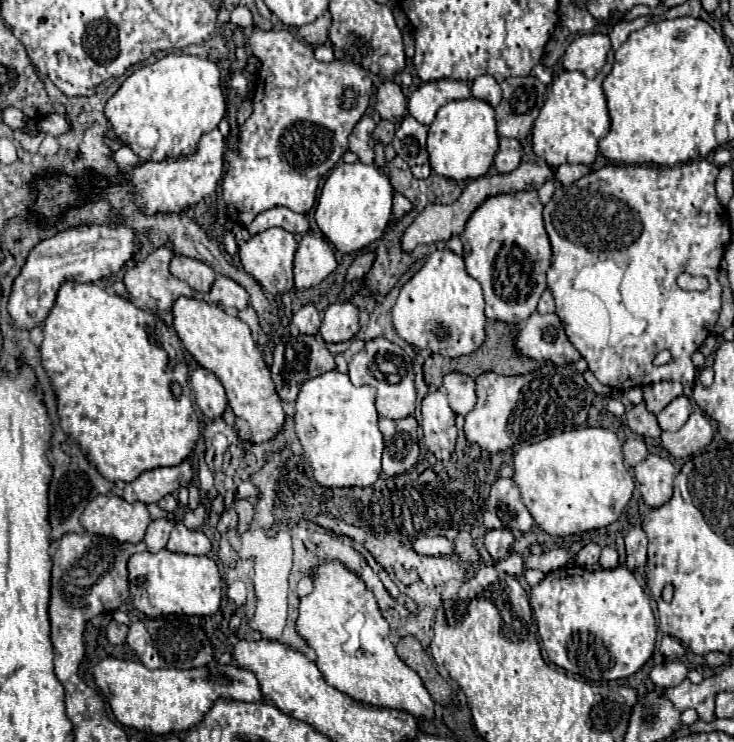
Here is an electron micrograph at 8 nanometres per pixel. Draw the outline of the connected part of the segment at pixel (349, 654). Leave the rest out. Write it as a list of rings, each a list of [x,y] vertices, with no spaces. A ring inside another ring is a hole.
[[[340,563],[316,567],[314,591],[300,599],[298,633],[316,651],[316,665],[338,691],[368,703],[406,711],[422,721],[434,719],[434,701],[422,679],[398,655],[388,639],[388,623],[378,611],[372,591]]]

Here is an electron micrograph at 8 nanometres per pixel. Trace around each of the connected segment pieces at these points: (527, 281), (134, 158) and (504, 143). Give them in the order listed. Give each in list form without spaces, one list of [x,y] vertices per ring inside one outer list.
[[[536,191],[488,195],[468,217],[460,235],[466,273],[484,289],[486,317],[506,323],[526,321],[546,289],[552,247],[542,223],[542,203]]]
[[[125,145],[118,151],[113,152],[112,157],[121,169],[125,169],[129,166],[136,167],[136,165],[142,165],[142,159],[140,159],[132,149]]]
[[[502,137],[500,139],[500,149],[494,157],[494,167],[498,173],[510,173],[514,171],[520,161],[522,161],[522,145],[516,141],[516,139],[508,139],[508,137]]]

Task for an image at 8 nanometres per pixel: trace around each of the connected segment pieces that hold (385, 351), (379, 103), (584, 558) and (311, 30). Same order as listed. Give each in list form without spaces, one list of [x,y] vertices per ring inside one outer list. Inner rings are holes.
[[[370,339],[364,349],[358,351],[348,363],[348,375],[354,385],[370,383],[376,387],[376,409],[378,415],[388,419],[402,419],[414,413],[416,389],[414,389],[414,365],[410,355],[388,339]]]
[[[392,81],[382,83],[376,93],[374,109],[380,113],[382,119],[388,119],[394,125],[398,125],[406,115],[406,97],[404,97],[400,85],[396,85]]]
[[[596,543],[584,545],[576,557],[578,565],[594,565],[594,563],[598,563],[598,559],[600,559],[600,547]]]
[[[324,13],[322,17],[318,17],[314,23],[308,23],[308,25],[302,25],[300,27],[300,37],[310,43],[312,47],[316,45],[324,45],[328,41],[328,29],[330,29],[330,15]]]

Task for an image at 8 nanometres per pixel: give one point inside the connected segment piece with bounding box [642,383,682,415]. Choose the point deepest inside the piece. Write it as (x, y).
(656, 398)

